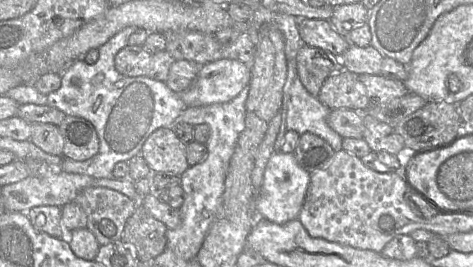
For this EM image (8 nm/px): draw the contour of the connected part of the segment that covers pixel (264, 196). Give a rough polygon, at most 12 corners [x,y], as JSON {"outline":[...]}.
{"outline":[[275,151],[255,213],[297,219],[310,182],[293,153]]}

